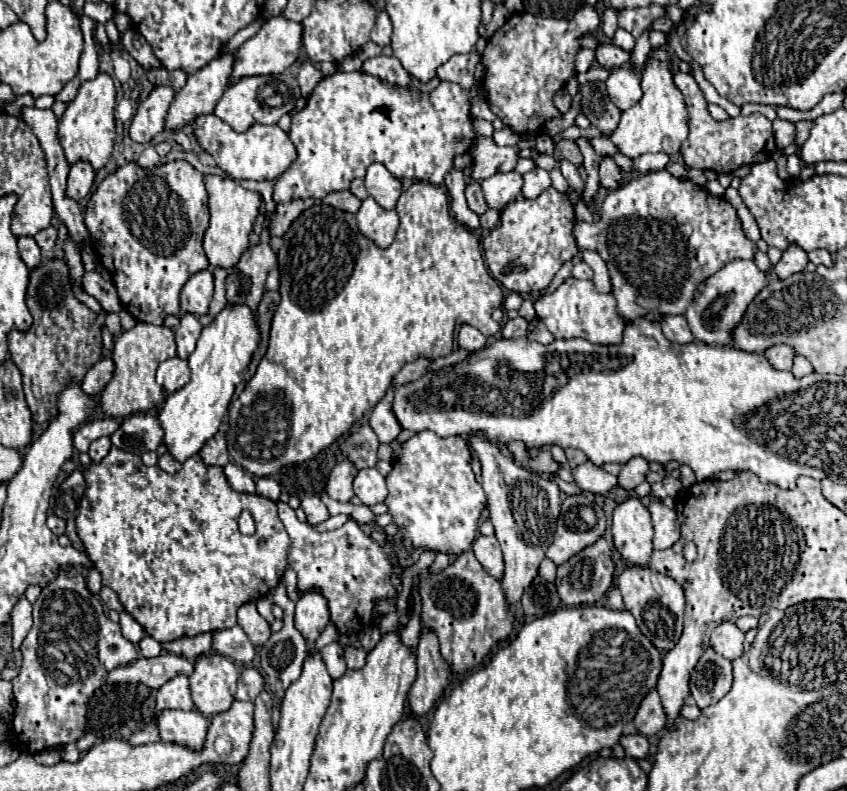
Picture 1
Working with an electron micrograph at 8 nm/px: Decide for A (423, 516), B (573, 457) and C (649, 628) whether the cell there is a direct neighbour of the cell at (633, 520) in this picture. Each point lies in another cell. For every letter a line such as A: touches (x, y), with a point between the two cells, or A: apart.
A: apart
B: apart
C: touches (638, 565)

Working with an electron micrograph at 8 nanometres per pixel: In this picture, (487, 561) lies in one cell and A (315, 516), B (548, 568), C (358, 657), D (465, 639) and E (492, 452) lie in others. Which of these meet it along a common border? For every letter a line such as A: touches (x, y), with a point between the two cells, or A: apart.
A: apart
B: apart
C: apart
D: touches (482, 567)
E: touches (502, 555)

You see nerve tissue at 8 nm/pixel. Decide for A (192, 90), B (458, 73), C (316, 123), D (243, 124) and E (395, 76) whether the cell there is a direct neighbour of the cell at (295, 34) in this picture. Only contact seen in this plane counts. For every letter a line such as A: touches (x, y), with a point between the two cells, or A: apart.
A: touches (231, 69)
B: apart
C: apart
D: touches (260, 75)
E: apart

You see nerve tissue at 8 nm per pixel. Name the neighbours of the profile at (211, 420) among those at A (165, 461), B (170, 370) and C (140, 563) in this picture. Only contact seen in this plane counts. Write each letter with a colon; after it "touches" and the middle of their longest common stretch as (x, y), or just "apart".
A: touches (174, 459)
B: touches (187, 382)
C: touches (190, 457)

